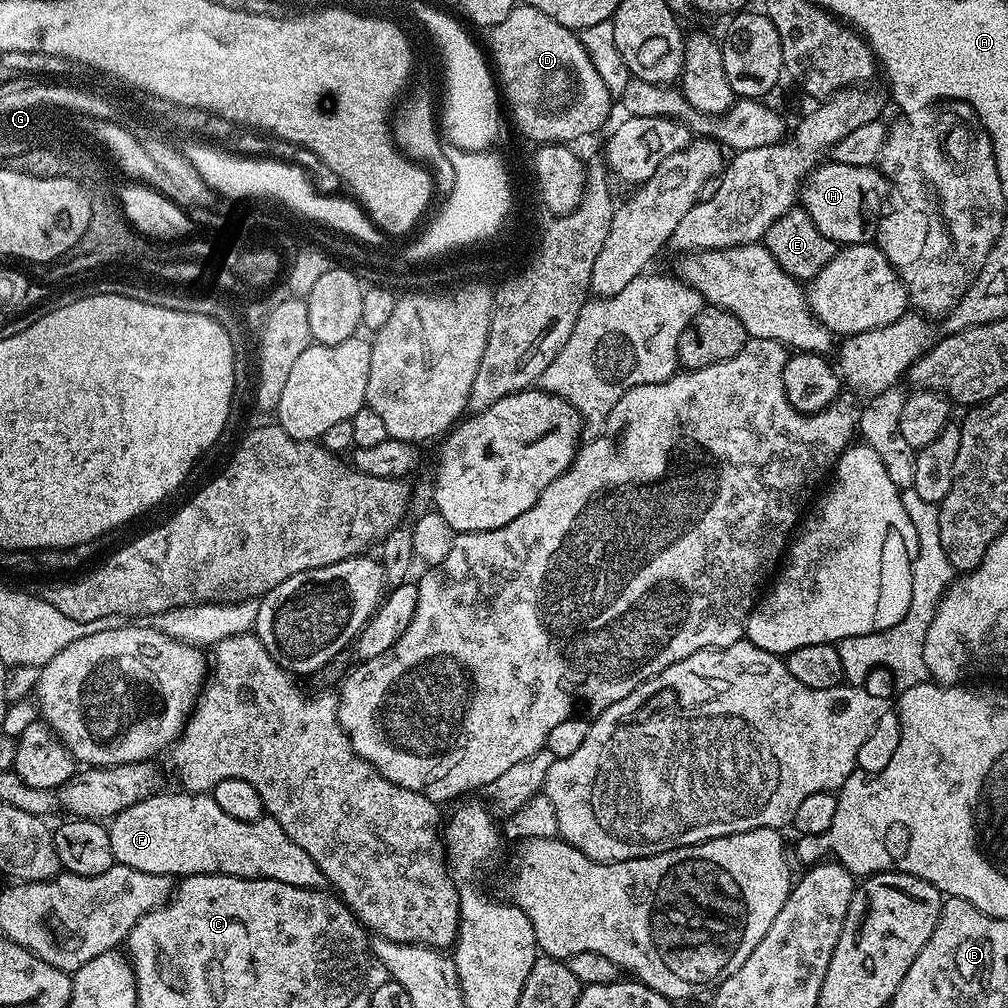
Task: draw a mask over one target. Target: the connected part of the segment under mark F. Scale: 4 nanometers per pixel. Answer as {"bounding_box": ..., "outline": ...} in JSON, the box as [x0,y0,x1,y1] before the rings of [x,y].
{"bounding_box":[107,791,325,890],"outline":[[[175,791],[150,795],[112,817],[107,829],[115,863],[146,874],[173,878],[222,874],[286,882],[299,888],[320,890],[325,887],[318,862],[314,862],[314,858],[310,858],[310,854],[306,854],[271,816],[265,814],[254,822],[242,822],[230,818],[211,794]]]}

